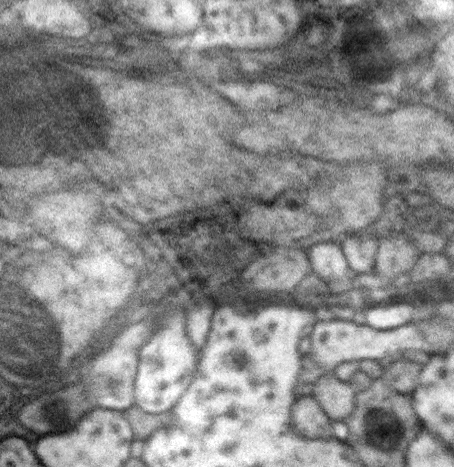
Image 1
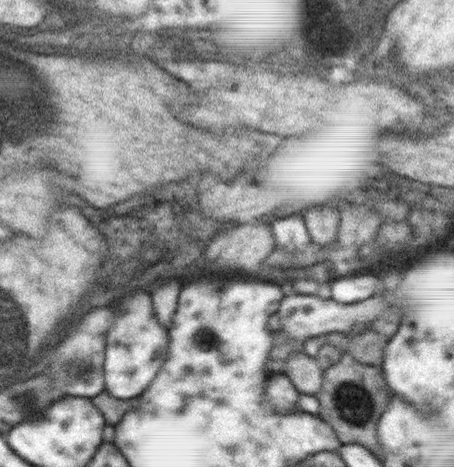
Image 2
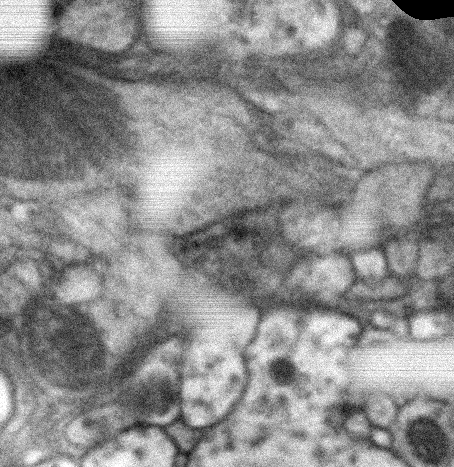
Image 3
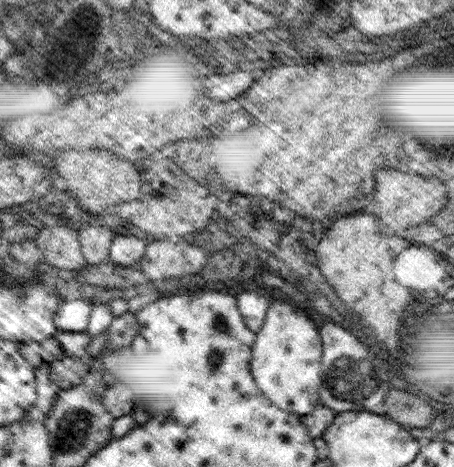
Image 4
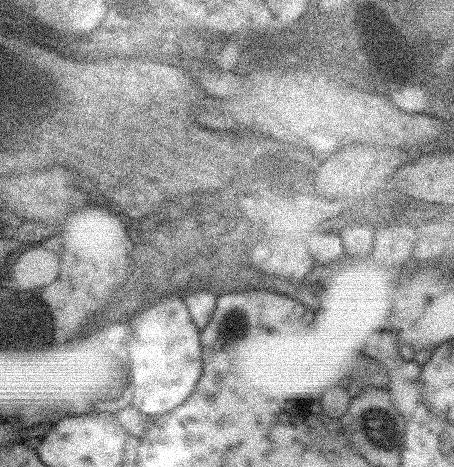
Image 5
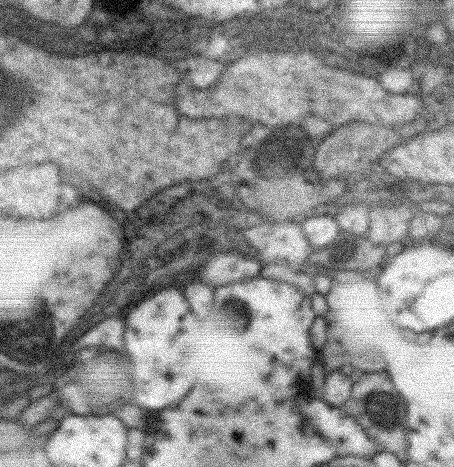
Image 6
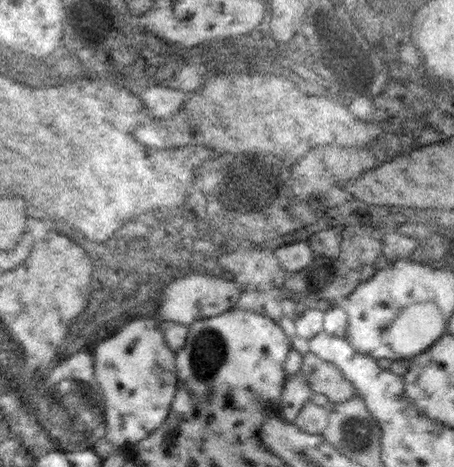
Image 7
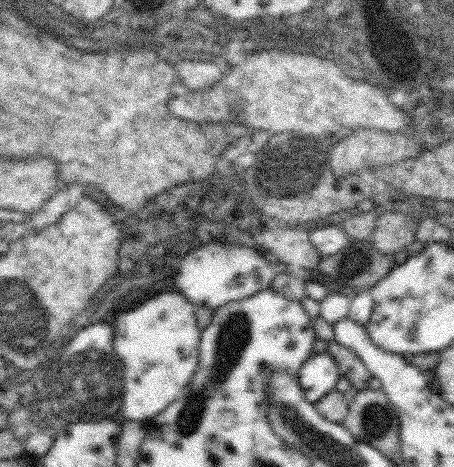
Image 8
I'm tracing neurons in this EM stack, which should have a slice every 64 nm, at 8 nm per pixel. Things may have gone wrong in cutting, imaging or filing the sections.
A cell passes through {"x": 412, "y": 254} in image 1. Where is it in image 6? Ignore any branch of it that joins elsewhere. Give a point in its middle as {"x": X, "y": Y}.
{"x": 388, "y": 225}

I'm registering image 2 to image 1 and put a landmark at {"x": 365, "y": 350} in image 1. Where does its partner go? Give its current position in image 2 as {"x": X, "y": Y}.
{"x": 332, "y": 324}

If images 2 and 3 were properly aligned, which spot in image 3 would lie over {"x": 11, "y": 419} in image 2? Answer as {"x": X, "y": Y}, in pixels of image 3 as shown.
{"x": 85, "y": 445}

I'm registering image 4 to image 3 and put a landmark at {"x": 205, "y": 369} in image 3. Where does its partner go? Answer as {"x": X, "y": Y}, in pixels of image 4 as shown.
{"x": 293, "y": 355}

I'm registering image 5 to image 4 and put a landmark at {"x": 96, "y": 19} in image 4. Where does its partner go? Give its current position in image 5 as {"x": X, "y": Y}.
{"x": 357, "y": 19}

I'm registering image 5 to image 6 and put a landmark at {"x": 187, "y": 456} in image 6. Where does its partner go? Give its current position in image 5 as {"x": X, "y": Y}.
{"x": 181, "y": 464}

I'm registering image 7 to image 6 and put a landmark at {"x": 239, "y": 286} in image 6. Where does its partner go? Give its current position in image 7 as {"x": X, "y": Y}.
{"x": 213, "y": 316}

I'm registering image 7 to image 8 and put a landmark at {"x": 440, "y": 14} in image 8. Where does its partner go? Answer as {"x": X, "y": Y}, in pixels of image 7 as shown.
{"x": 392, "y": 21}

